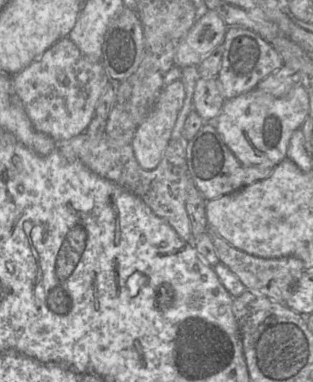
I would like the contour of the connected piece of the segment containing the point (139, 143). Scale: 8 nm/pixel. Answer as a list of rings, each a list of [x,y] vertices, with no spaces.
[[[181,80],[163,87],[151,111],[133,135],[131,145],[139,165],[155,169],[171,140],[173,128],[185,99]]]

